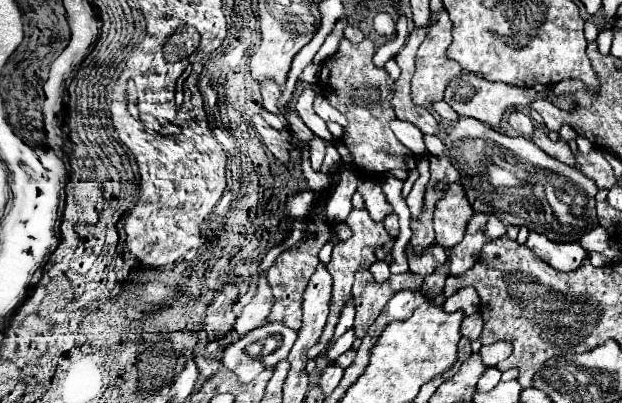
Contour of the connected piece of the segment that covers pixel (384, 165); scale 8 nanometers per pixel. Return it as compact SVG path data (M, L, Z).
M368 37L362 43L342 39L338 53L330 61L324 61L328 75L320 81L320 89L330 105L348 119L342 143L350 149L354 165L370 177L382 177L392 169L408 171L406 161L408 157L414 157L414 153L406 149L390 129L390 121L396 117L390 105L390 99L394 97L394 79L384 69L374 67L374 51L374 41Z

